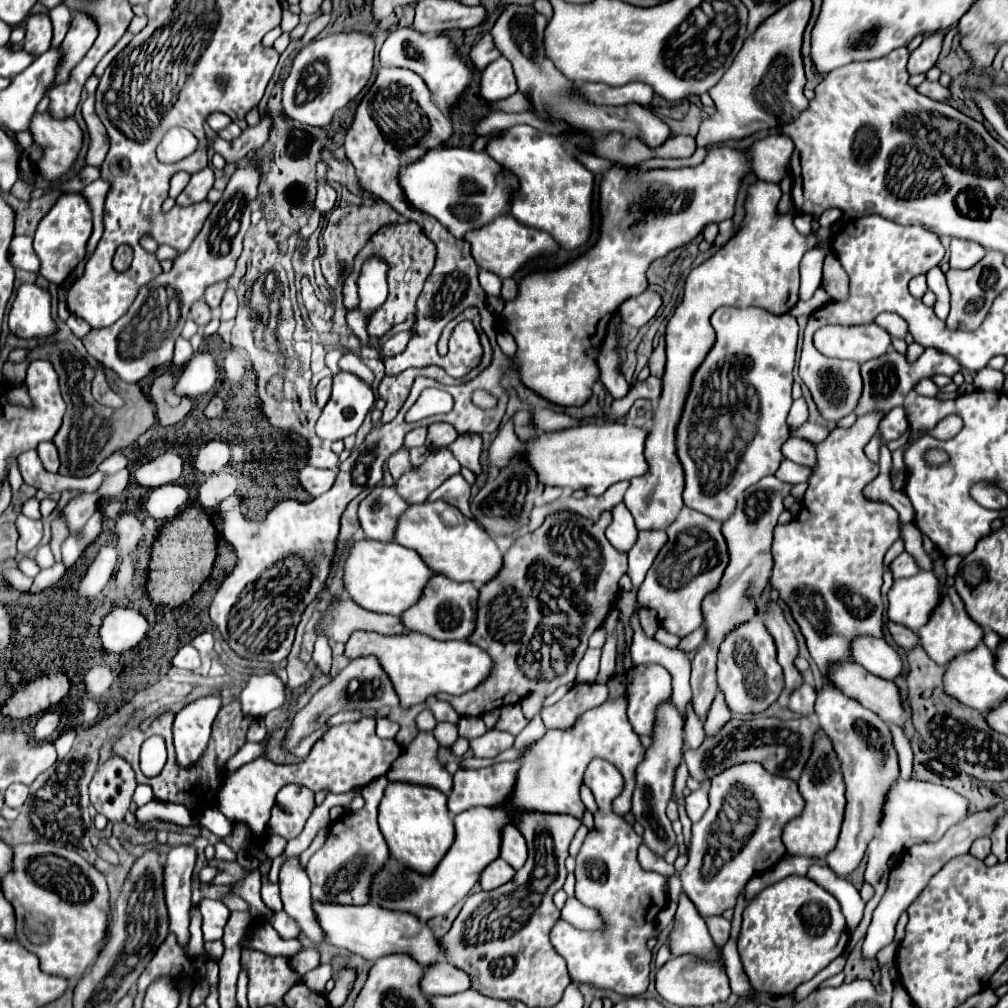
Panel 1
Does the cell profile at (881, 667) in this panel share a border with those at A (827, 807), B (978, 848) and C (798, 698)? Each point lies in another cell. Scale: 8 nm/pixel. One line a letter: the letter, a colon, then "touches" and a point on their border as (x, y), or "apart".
A: apart
B: apart
C: apart

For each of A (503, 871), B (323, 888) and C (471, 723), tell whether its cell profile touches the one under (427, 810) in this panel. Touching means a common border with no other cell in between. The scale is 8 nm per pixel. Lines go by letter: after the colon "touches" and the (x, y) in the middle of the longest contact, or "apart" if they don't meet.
A: apart
B: touches (378, 822)
C: apart

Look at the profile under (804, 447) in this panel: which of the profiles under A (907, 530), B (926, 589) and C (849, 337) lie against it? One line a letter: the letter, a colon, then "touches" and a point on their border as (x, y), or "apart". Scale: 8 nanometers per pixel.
A: apart
B: apart
C: apart

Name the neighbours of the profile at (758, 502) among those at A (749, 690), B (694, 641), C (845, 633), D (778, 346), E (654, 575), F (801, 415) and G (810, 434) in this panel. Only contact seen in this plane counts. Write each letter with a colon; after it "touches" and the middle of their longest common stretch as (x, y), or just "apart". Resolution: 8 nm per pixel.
A: touches (719, 647)
B: touches (704, 638)
C: touches (772, 554)
D: touches (741, 493)
E: touches (722, 574)
F: apart
G: apart

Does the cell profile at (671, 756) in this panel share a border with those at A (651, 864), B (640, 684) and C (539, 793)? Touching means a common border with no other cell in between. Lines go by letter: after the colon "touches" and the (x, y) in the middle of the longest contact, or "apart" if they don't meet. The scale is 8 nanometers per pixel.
A: touches (652, 850)
B: touches (655, 714)
C: touches (634, 780)

